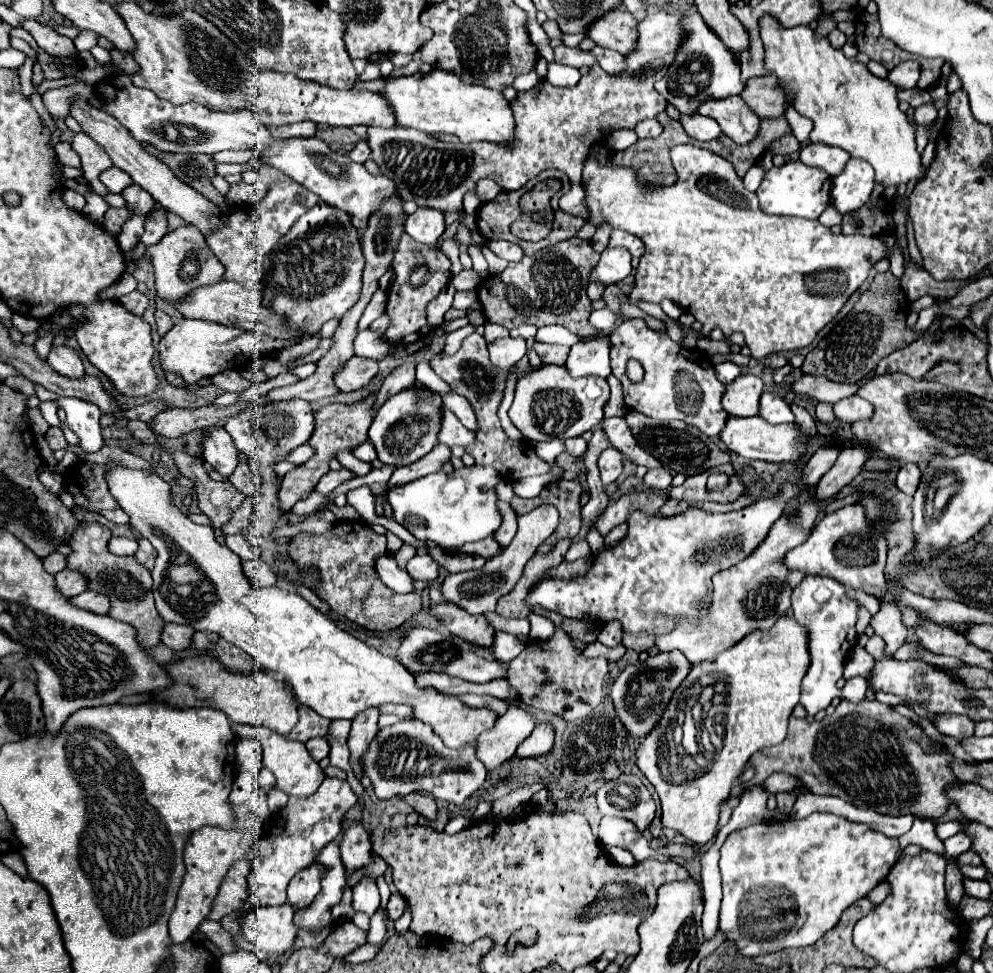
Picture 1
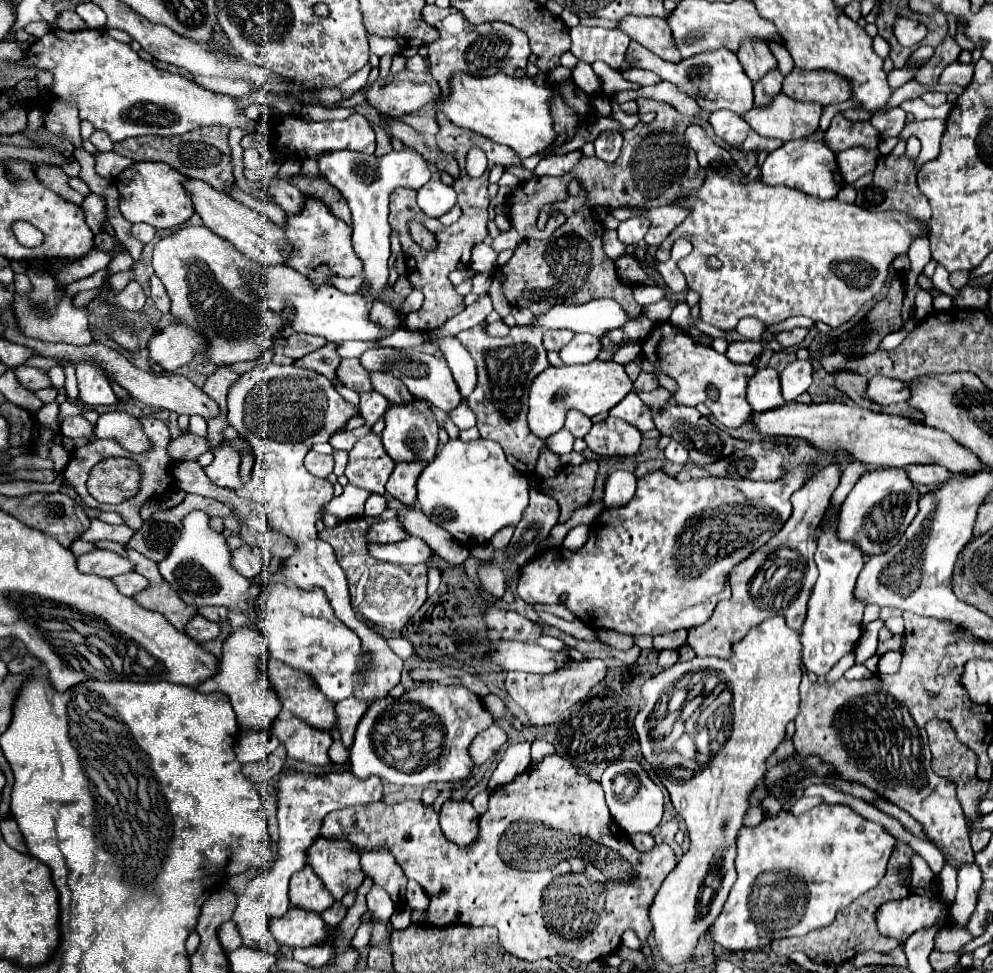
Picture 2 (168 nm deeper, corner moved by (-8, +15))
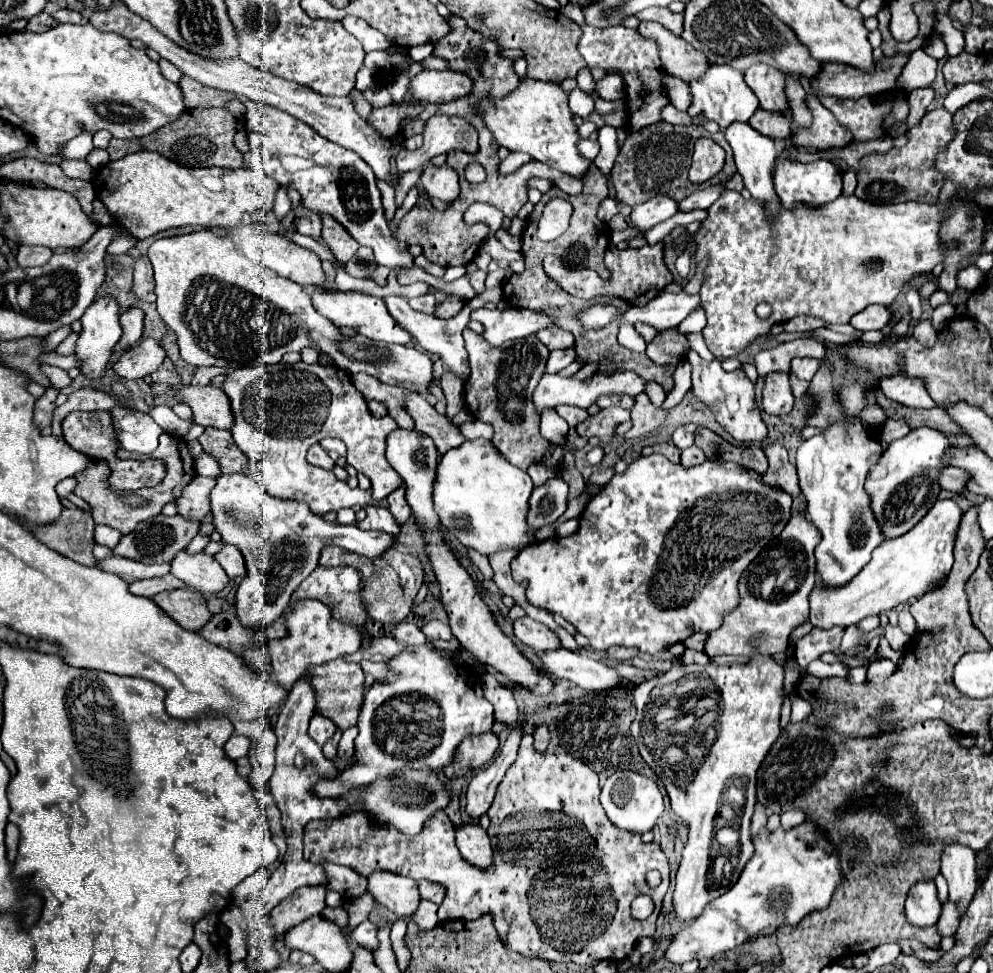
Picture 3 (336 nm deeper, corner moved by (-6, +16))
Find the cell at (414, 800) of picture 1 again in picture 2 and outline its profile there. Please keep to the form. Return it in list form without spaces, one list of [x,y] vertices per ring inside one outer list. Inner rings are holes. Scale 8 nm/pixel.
[[[448,799],[440,807],[440,825],[450,841],[468,845],[476,839],[478,833],[478,813],[470,805],[470,801]]]

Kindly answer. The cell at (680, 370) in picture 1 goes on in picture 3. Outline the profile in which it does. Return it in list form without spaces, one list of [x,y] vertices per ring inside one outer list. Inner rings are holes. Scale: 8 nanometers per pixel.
[[[694,350],[688,352],[686,360],[692,364],[692,392],[712,408],[716,414],[716,420],[722,424],[722,428],[732,434],[734,440],[738,442],[764,442],[768,438],[768,428],[760,416],[760,410],[754,400],[754,384],[746,378],[744,370],[734,370],[726,372],[720,364],[720,360],[706,362],[702,360]]]

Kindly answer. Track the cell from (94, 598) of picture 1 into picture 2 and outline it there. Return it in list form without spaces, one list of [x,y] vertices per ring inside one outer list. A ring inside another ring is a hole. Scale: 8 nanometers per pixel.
[[[134,571],[132,573],[124,573],[120,577],[112,577],[112,583],[118,587],[118,591],[122,595],[128,595],[128,597],[138,593],[138,591],[142,591],[148,585],[148,581],[142,575],[134,573]]]

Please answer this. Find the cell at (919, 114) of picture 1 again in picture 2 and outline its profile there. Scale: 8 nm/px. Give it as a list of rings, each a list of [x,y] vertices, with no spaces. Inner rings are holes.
[[[952,63],[948,65],[942,75],[940,75],[940,85],[968,85],[972,81],[974,65],[962,65],[962,63]]]

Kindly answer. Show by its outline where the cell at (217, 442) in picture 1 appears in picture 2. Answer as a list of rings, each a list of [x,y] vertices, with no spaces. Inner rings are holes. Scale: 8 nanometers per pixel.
[[[230,443],[212,447],[212,453],[214,453],[214,461],[204,469],[210,481],[216,483],[218,487],[238,489],[242,485],[240,475],[238,475],[240,453],[236,453],[236,449]]]

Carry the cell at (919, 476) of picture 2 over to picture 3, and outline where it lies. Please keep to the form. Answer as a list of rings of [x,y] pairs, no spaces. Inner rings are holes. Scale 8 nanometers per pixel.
[[[944,468],[940,474],[940,486],[944,490],[950,492],[964,492],[966,490],[966,480],[970,480],[970,476],[966,476],[966,472],[962,472],[962,468]]]

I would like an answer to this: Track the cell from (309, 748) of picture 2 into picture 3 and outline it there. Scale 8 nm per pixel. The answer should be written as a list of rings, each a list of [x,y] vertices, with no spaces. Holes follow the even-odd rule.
[[[314,714],[314,716],[312,716],[308,734],[310,734],[314,740],[318,740],[320,746],[322,746],[324,742],[328,742],[334,732],[336,732],[336,724],[334,724],[332,720],[328,720],[326,716],[320,716],[320,714]]]

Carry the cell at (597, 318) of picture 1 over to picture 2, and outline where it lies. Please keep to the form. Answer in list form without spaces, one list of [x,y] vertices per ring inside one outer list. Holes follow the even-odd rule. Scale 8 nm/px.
[[[632,285],[632,295],[640,307],[660,301],[664,297],[664,293],[666,293],[664,289],[654,287],[654,285]]]

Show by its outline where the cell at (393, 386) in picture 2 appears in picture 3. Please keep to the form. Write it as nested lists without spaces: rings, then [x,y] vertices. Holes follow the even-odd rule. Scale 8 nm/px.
[[[420,394],[406,396],[406,410],[416,420],[416,430],[430,436],[440,454],[446,454],[450,448],[454,448],[466,440],[460,434],[458,426],[454,426],[446,416],[438,414],[434,410],[434,406],[430,406]]]

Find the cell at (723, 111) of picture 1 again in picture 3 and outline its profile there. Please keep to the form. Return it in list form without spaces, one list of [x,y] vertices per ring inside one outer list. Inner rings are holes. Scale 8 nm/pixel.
[[[806,96],[808,108],[812,110],[814,122],[810,128],[796,128],[792,134],[792,140],[798,146],[814,148],[814,150],[832,150],[832,148],[844,148],[854,142],[848,128],[842,128],[834,114],[822,106],[818,96]]]

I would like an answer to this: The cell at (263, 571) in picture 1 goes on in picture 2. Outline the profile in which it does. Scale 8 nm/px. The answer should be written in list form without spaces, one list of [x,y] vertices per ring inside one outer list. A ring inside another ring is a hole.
[[[244,545],[240,549],[232,551],[232,567],[242,573],[248,579],[254,579],[258,575],[262,575],[264,571],[264,555],[260,549]]]

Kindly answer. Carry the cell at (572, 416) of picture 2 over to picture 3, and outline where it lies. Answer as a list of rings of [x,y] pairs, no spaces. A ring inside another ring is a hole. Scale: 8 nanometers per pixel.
[[[558,406],[556,412],[570,424],[570,426],[576,426],[578,422],[584,422],[588,418],[588,412],[584,408],[578,408],[578,406]]]

